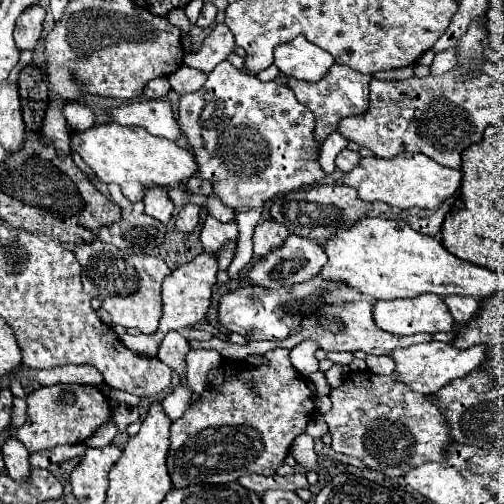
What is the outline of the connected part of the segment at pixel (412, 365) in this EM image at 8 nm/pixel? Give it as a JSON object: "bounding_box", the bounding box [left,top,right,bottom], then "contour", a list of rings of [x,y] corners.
{"bounding_box":[390,341,486,395],"contour":[[[430,341],[430,343],[420,343],[420,345],[412,345],[406,349],[394,349],[390,353],[390,357],[394,359],[396,367],[394,373],[398,375],[396,381],[406,383],[412,391],[416,393],[424,393],[424,395],[432,395],[436,393],[440,387],[448,385],[450,381],[458,379],[458,377],[466,377],[470,371],[474,371],[476,367],[480,367],[480,363],[486,357],[486,345],[474,345],[470,349],[458,351],[448,343],[438,343],[438,341]]]}

